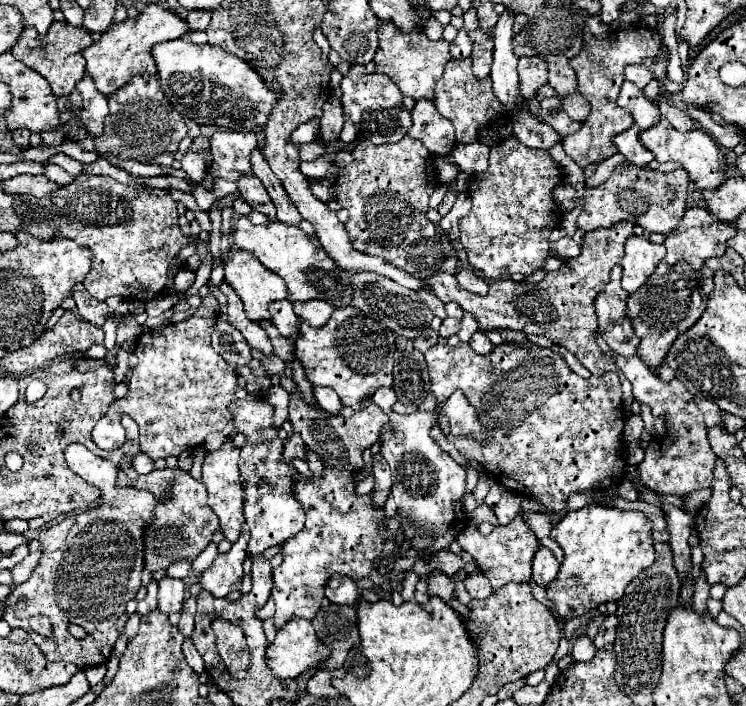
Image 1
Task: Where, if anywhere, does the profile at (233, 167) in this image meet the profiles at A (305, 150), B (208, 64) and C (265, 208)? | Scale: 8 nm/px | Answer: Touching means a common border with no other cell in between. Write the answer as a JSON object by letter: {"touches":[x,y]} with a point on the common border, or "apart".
{"A":"apart","B":{"touches":[237,130]},"C":{"touches":[243,174]}}

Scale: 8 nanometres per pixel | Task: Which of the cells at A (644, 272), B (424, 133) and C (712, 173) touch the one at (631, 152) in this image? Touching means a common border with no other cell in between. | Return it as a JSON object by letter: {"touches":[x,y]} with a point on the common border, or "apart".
{"A":"apart","B":"apart","C":{"touches":[646,146]}}

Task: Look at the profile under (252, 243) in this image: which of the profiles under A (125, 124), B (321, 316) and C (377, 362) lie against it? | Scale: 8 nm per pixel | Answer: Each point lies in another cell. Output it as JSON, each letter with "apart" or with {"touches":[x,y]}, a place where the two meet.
{"A":"apart","B":{"touches":[315,299]},"C":{"touches":[342,307]}}

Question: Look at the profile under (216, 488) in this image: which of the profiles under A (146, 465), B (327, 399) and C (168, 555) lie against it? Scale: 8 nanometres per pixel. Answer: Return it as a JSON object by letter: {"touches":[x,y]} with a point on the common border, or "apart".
{"A":"apart","B":"apart","C":{"touches":[209,505]}}

